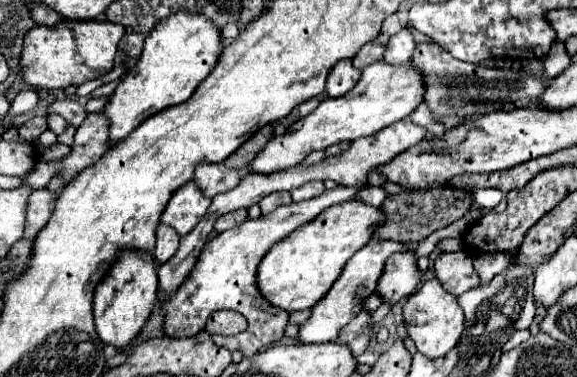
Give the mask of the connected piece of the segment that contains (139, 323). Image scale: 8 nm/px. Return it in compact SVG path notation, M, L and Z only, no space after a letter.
M126 251L114 267L108 271L106 279L98 285L98 293L94 293L94 321L100 339L116 351L126 351L134 339L138 339L138 331L150 319L150 313L158 301L158 275L154 269L154 259L144 251Z

